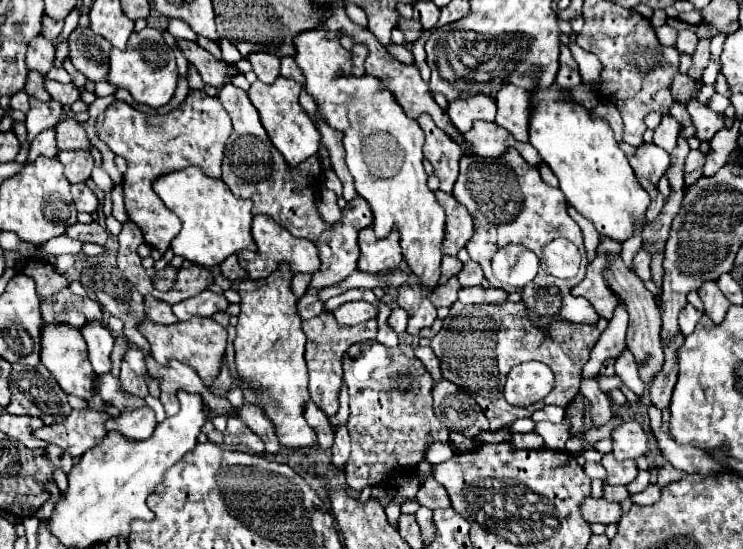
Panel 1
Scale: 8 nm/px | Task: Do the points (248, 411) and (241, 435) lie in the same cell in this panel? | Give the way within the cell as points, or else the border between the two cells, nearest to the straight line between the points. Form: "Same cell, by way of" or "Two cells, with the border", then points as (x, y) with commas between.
Two cells, with the border (238, 416), (247, 428), (250, 428), (257, 436), (261, 437), (261, 440), (264, 442), (264, 455)

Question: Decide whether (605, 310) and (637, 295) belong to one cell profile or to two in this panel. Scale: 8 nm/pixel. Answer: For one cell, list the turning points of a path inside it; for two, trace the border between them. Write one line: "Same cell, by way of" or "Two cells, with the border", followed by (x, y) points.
Two cells, with the border (620, 255), (608, 253), (608, 264), (604, 267), (605, 280), (607, 281), (609, 288), (615, 293), (615, 296), (617, 296), (618, 301), (620, 303)

